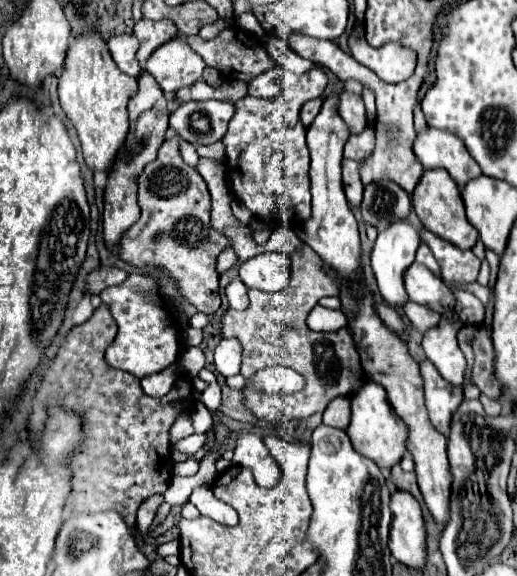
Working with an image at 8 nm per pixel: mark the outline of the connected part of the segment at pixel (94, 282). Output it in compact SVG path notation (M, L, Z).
M99 268L99 270L89 274L89 278L87 278L87 290L89 292L101 292L107 286L123 284L126 278L127 274L123 270L117 270L117 268Z

